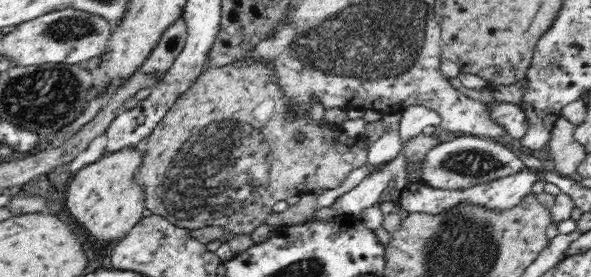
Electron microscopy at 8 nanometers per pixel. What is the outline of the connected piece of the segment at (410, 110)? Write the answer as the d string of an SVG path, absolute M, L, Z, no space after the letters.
M412 105L400 112L399 137L405 143L418 136L427 126L441 127L440 115L431 108Z

